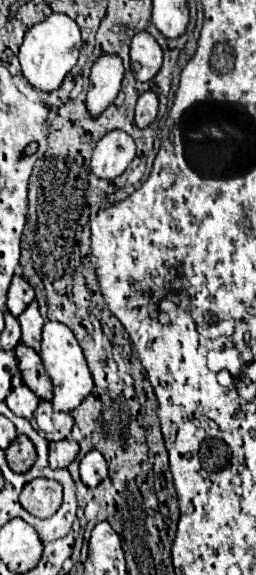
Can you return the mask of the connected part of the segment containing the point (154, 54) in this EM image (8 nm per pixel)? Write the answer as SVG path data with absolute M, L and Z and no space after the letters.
M141 30L131 40L131 70L137 80L147 82L151 80L163 64L163 50L157 40L147 32Z

